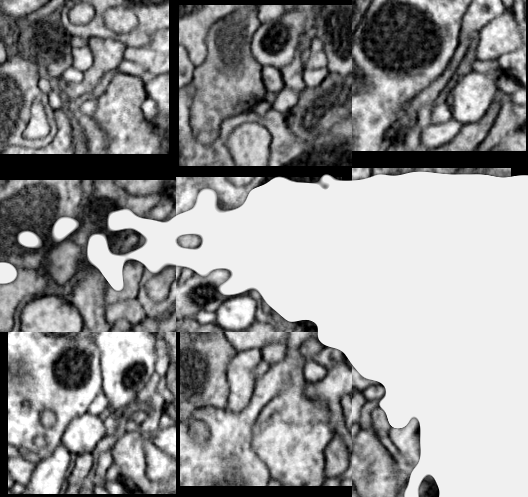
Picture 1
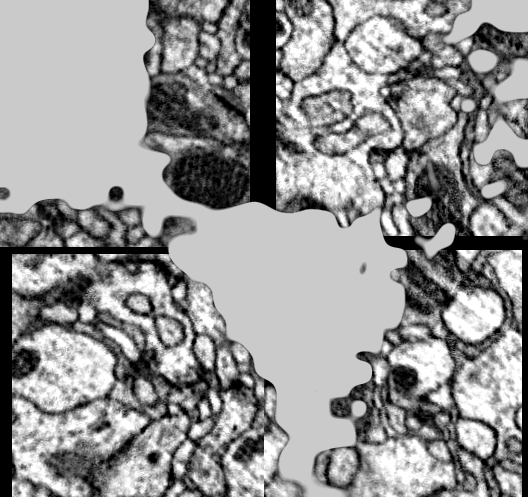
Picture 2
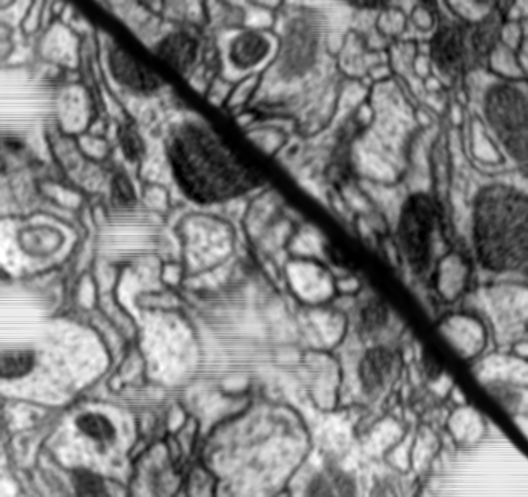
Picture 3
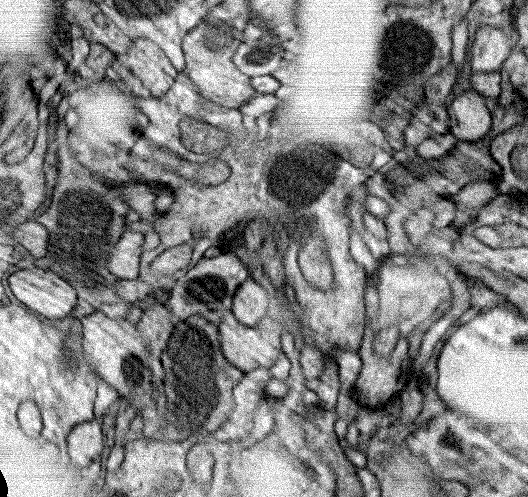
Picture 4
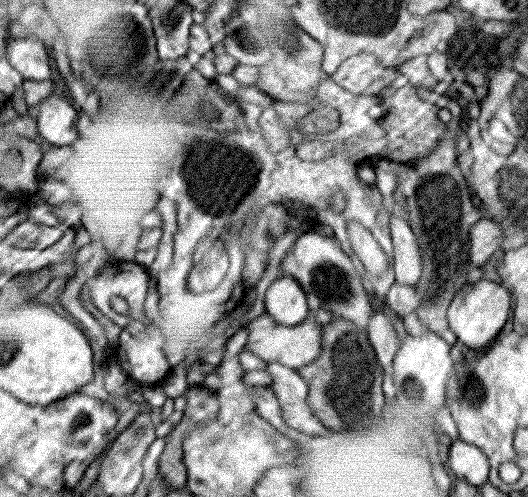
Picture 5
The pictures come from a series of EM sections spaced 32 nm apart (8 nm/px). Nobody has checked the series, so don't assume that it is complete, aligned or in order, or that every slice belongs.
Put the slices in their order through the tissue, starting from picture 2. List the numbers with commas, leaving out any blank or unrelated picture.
2, 4, 5, 1, 3

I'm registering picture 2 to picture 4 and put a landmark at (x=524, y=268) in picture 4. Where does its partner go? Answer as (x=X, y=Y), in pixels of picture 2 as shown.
(x=21, y=278)

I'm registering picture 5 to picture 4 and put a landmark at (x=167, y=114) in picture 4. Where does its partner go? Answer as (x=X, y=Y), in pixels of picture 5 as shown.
(x=348, y=106)

